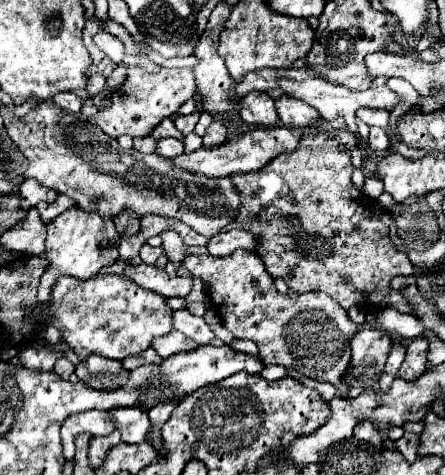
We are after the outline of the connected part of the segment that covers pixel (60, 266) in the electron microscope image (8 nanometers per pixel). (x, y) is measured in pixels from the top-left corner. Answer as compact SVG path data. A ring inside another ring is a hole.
M74 205L66 209L62 215L58 215L56 219L52 219L46 227L48 227L46 259L50 261L50 265L44 271L38 287L40 301L50 299L52 285L60 275L72 275L81 281L86 281L94 277L100 271L100 267L112 265L118 259L120 235L116 233L110 217L102 217L96 211L84 211L82 207Z

